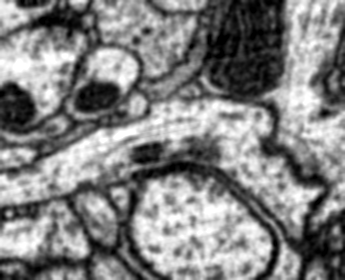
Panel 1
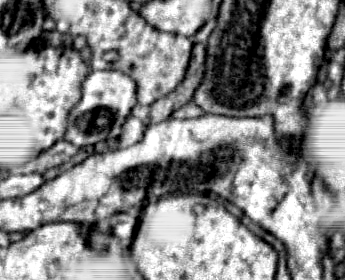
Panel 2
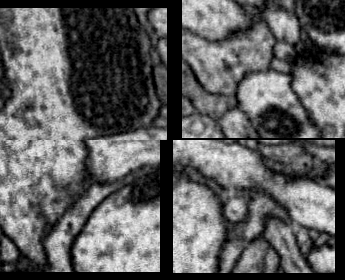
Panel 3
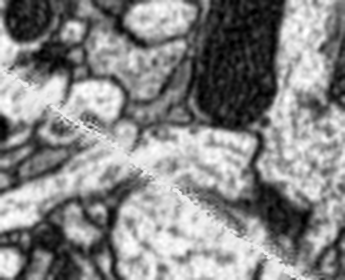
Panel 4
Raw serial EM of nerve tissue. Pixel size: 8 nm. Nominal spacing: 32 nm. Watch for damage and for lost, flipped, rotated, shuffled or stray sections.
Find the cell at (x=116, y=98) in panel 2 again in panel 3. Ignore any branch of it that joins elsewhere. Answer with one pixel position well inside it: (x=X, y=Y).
(x=268, y=97)

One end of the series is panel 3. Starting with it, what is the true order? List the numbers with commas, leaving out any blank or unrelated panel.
3, 4, 1, 2

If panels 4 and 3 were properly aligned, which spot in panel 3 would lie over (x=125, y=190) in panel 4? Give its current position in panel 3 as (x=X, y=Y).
(x=205, y=187)

